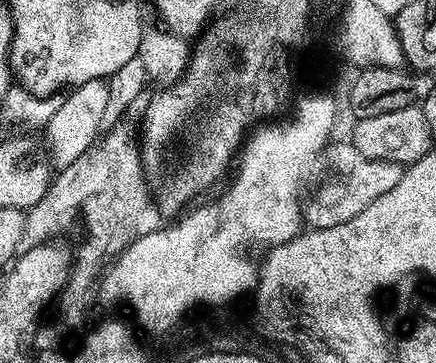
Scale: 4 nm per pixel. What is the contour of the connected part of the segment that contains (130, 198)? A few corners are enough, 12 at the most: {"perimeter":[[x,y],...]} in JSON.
{"perimeter":[[135,99],[25,211],[17,255],[82,212],[58,318],[76,330],[113,251],[186,210],[146,188]]}

